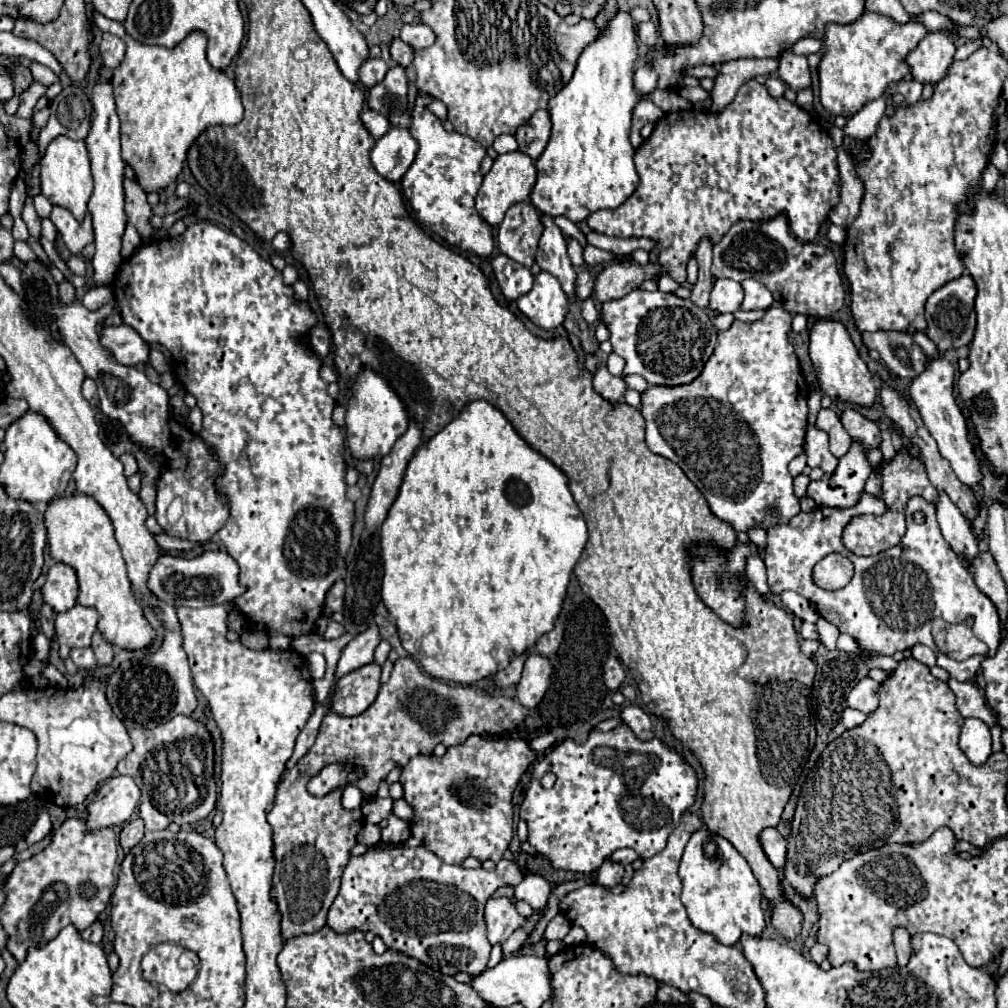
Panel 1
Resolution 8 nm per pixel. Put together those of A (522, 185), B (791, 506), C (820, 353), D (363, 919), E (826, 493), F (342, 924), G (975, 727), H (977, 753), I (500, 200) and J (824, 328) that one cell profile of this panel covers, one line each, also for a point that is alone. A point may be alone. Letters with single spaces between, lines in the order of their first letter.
A I
B
C J
D F
E
G H

